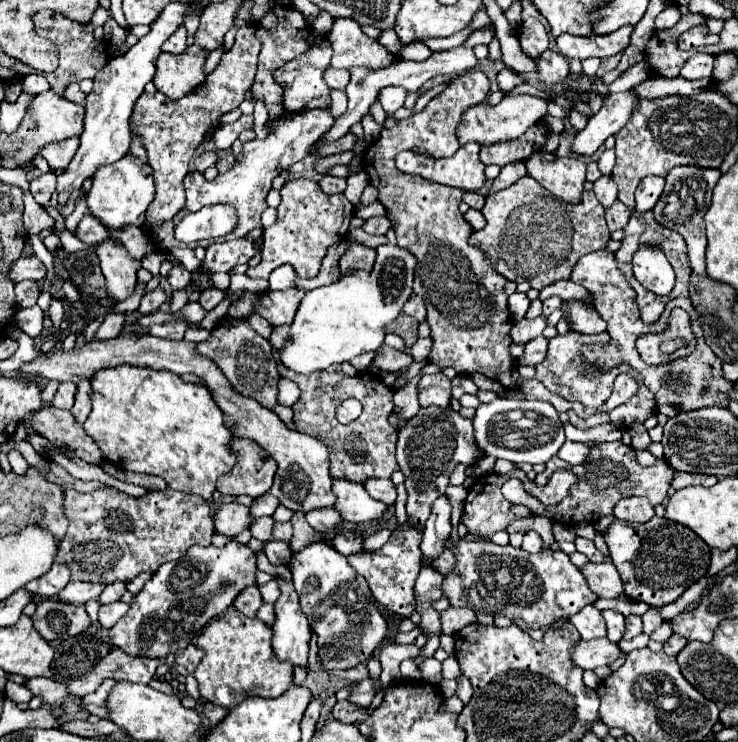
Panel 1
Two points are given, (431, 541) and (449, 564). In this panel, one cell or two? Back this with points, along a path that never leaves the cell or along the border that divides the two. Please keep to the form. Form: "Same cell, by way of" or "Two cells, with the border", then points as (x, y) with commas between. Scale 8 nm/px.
Two cells, with the border (422, 555), (425, 556), (425, 558), (433, 560), (433, 558), (438, 558), (439, 554), (442, 554), (443, 550), (446, 549)

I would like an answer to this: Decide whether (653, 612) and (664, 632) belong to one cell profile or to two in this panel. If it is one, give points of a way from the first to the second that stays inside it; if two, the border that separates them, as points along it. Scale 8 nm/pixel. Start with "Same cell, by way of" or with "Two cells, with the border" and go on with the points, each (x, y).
Two cells, with the border (649, 637), (651, 635), (651, 632), (653, 632), (655, 628), (659, 628), (659, 626), (663, 624), (664, 620)

